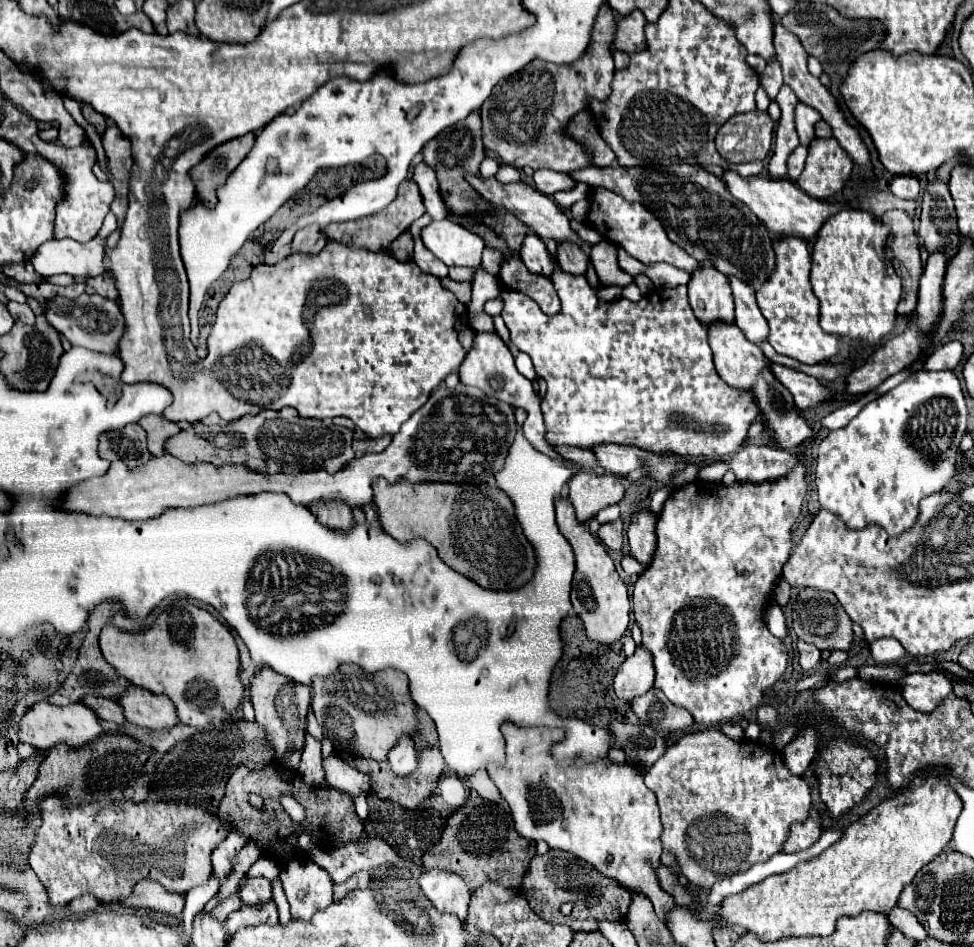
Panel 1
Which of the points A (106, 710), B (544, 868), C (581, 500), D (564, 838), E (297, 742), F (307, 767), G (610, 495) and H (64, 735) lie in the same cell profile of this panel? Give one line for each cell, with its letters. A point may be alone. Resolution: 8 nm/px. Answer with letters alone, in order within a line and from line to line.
A
B
C G
D
E
F
H

